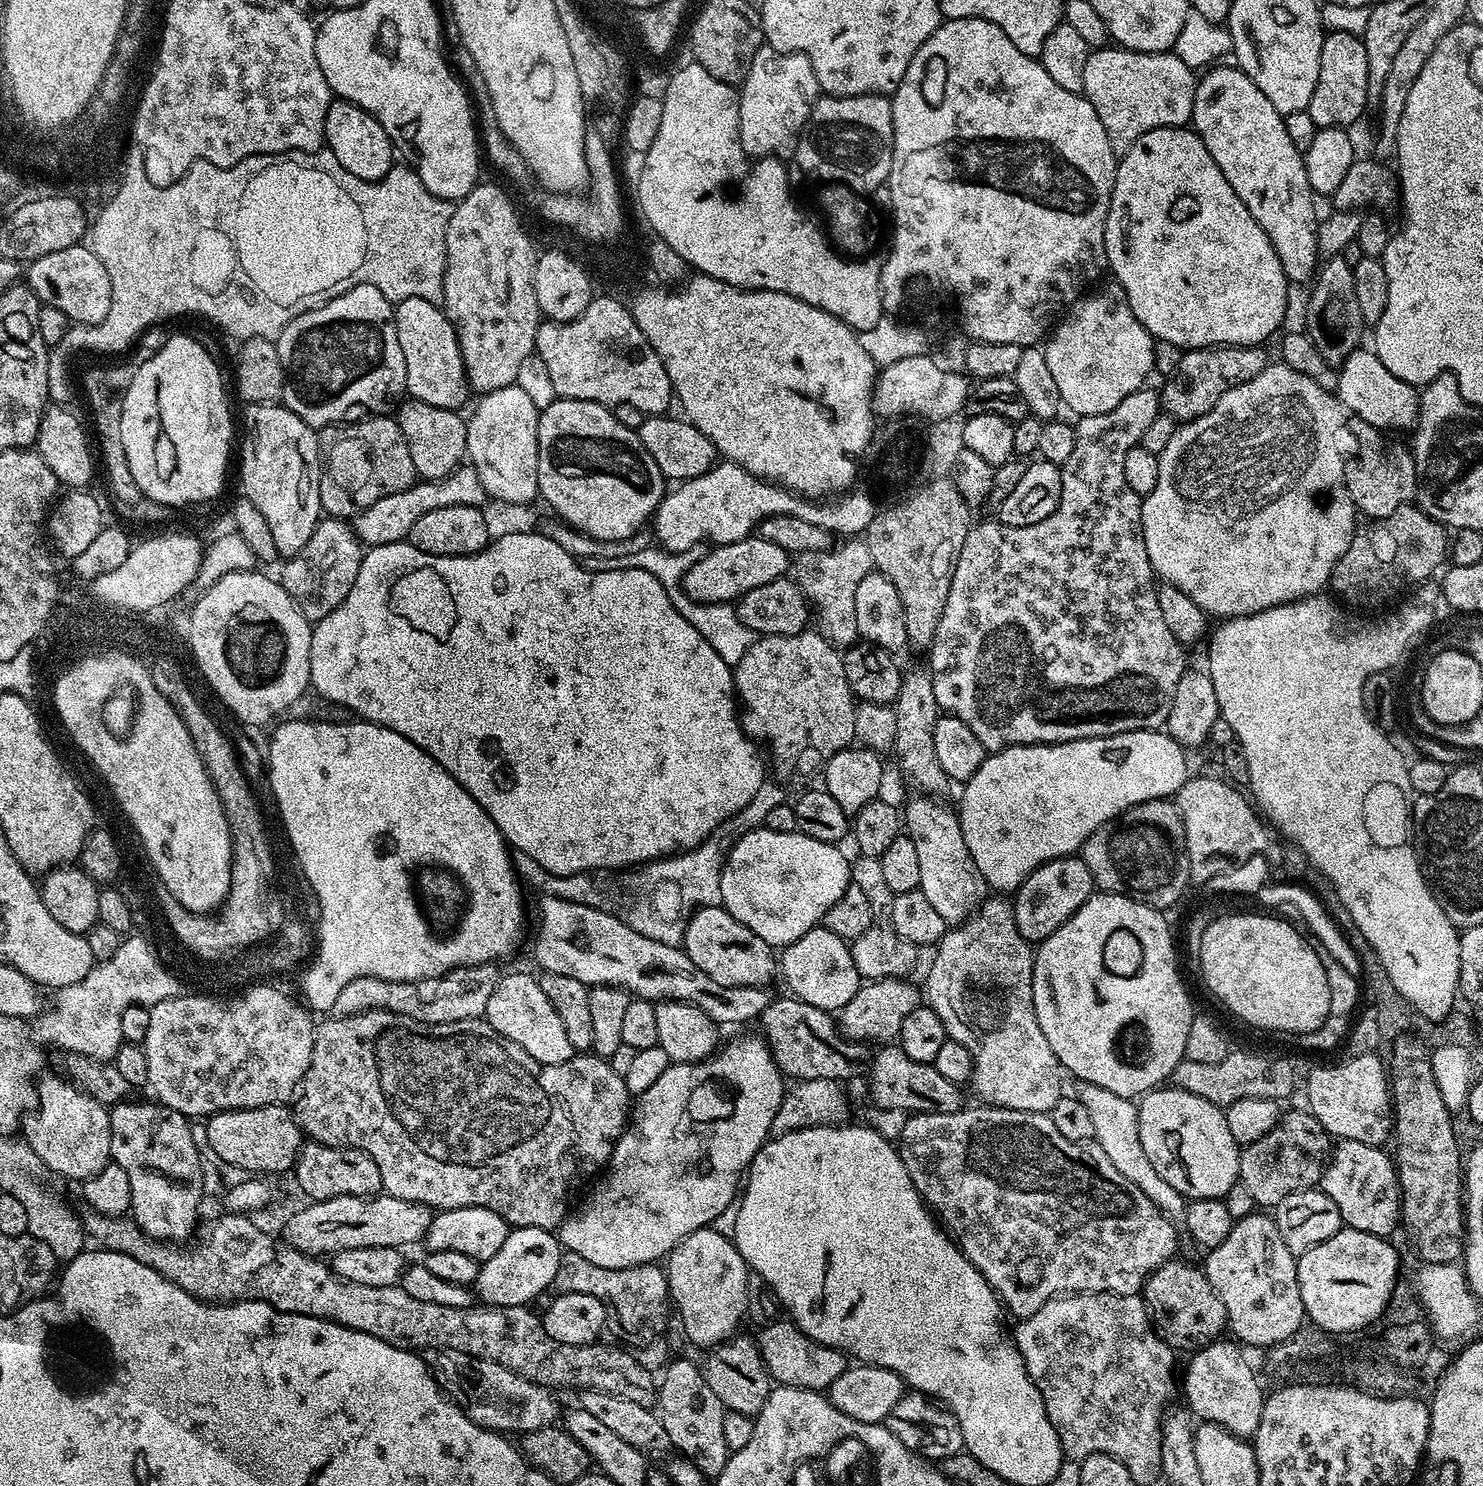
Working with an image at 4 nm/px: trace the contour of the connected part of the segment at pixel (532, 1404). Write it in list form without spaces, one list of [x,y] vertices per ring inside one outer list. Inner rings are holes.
[[[449,1348],[429,1351],[426,1359],[441,1388],[478,1426],[501,1434],[523,1434],[553,1427],[561,1419],[562,1411],[553,1389],[530,1382],[498,1362]]]

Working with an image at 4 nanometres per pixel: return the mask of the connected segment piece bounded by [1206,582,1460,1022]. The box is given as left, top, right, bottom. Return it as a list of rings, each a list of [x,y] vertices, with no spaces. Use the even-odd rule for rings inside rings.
[[[1424,582],[1415,589],[1416,592],[1408,601],[1405,602],[1401,608],[1396,608],[1392,613],[1389,614],[1385,620],[1359,620],[1356,616],[1347,616],[1343,612],[1345,609],[1341,607],[1335,599],[1327,600],[1327,595],[1317,594],[1314,596],[1307,596],[1304,600],[1295,600],[1292,604],[1283,604],[1282,606],[1276,606],[1270,610],[1264,610],[1262,612],[1255,612],[1249,616],[1233,616],[1231,618],[1225,619],[1223,622],[1211,629],[1210,635],[1207,637],[1206,645],[1208,644],[1208,665],[1206,665],[1206,671],[1208,676],[1214,682],[1214,695],[1218,697],[1218,706],[1220,707],[1220,714],[1223,720],[1230,722],[1230,726],[1234,726],[1234,734],[1236,735],[1235,743],[1242,746],[1242,750],[1246,754],[1246,762],[1250,766],[1250,778],[1248,779],[1247,787],[1252,788],[1250,791],[1251,799],[1254,801],[1255,807],[1259,809],[1261,813],[1266,817],[1268,815],[1267,823],[1277,828],[1279,835],[1291,844],[1295,844],[1300,848],[1302,854],[1305,858],[1309,860],[1322,875],[1327,878],[1330,883],[1332,883],[1333,889],[1337,891],[1339,898],[1342,900],[1342,904],[1346,906],[1346,910],[1350,912],[1350,918],[1354,920],[1354,926],[1361,931],[1362,937],[1366,938],[1366,942],[1376,951],[1377,958],[1380,959],[1382,966],[1385,968],[1386,974],[1389,976],[1390,982],[1396,987],[1397,994],[1405,1001],[1405,1003],[1417,1013],[1424,1015],[1428,1020],[1440,1020],[1439,1022],[1444,1022],[1449,1019],[1449,1016],[1457,1007],[1458,1004],[1458,985],[1460,982],[1460,932],[1458,931],[1455,924],[1450,922],[1450,918],[1446,918],[1446,914],[1442,910],[1442,906],[1436,901],[1436,895],[1433,894],[1431,888],[1428,887],[1428,883],[1424,881],[1424,875],[1420,869],[1420,860],[1416,857],[1416,846],[1414,843],[1414,837],[1412,835],[1412,804],[1410,803],[1410,778],[1408,777],[1408,764],[1404,756],[1399,752],[1398,749],[1392,745],[1392,740],[1388,737],[1389,733],[1385,729],[1380,728],[1377,724],[1371,720],[1371,718],[1366,714],[1366,706],[1362,702],[1362,686],[1366,686],[1366,678],[1370,678],[1374,674],[1379,672],[1388,672],[1392,670],[1392,667],[1407,654],[1412,648],[1412,643],[1431,626],[1436,620],[1436,607],[1441,607],[1442,604],[1442,588],[1439,583],[1432,584],[1436,582]]]

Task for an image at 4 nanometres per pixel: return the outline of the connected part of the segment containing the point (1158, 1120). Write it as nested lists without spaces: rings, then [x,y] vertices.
[[[1161,1086],[1144,1093],[1138,1100],[1138,1134],[1142,1138],[1142,1150],[1146,1150],[1146,1158],[1150,1158],[1154,1170],[1158,1170],[1158,1174],[1188,1200],[1222,1198],[1230,1186],[1239,1181],[1242,1148],[1236,1143],[1234,1134],[1230,1134],[1230,1126],[1226,1126],[1224,1108],[1206,1102],[1206,1098],[1198,1098],[1198,1094],[1190,1094],[1175,1086]]]

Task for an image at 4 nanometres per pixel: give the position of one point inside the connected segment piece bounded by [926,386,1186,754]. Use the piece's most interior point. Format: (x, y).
(1051, 633)

